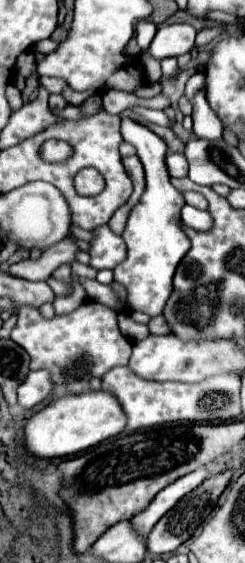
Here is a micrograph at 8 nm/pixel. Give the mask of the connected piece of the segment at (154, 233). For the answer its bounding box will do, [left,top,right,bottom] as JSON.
[113,117,191,313]

